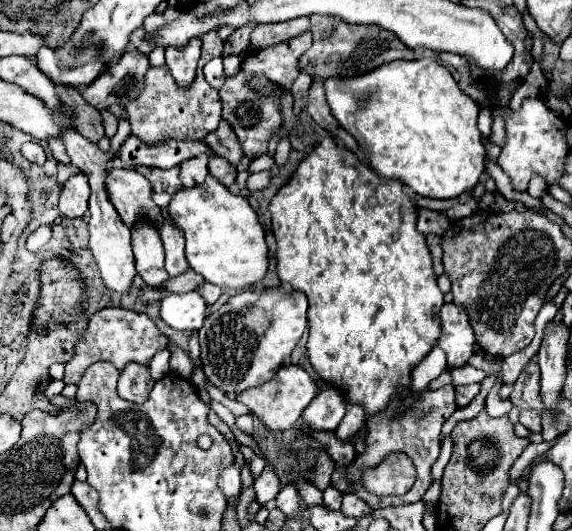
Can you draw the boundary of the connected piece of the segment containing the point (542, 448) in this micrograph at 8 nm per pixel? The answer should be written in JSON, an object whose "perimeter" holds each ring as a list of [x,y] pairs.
{"perimeter":[[[555,440],[551,442],[543,441],[541,443],[530,443],[521,453],[519,458],[514,462],[511,468],[511,483],[515,484],[523,469],[533,462],[536,457],[551,449],[554,444]]]}

